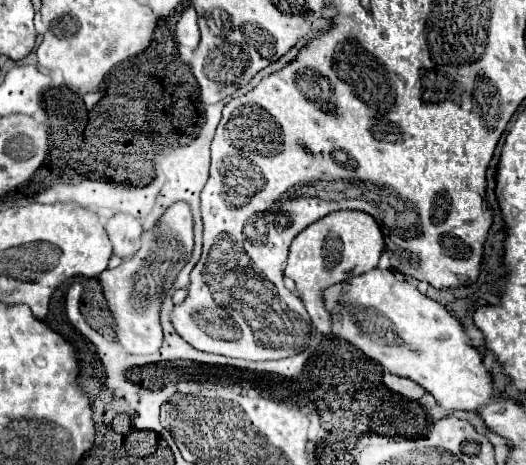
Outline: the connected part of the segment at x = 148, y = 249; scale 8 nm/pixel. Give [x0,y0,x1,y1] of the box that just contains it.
[100,202,194,354]

